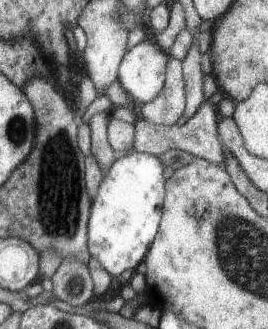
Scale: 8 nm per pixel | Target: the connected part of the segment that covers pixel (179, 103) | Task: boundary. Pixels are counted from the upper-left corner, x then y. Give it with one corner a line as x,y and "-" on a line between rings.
170,57
165,86
153,101
142,106
142,116
152,124
171,127
183,115
186,103
182,61

